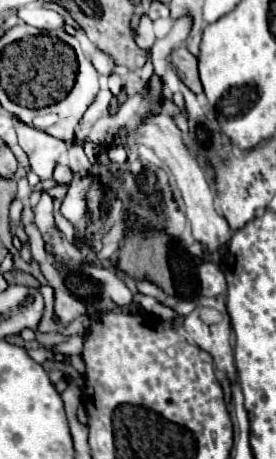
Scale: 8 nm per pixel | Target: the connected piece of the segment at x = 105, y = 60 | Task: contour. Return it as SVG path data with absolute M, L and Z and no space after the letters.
M95 49L95 55L91 55L91 63L101 75L109 75L109 73L115 71L115 61L107 53L103 53L99 49Z

